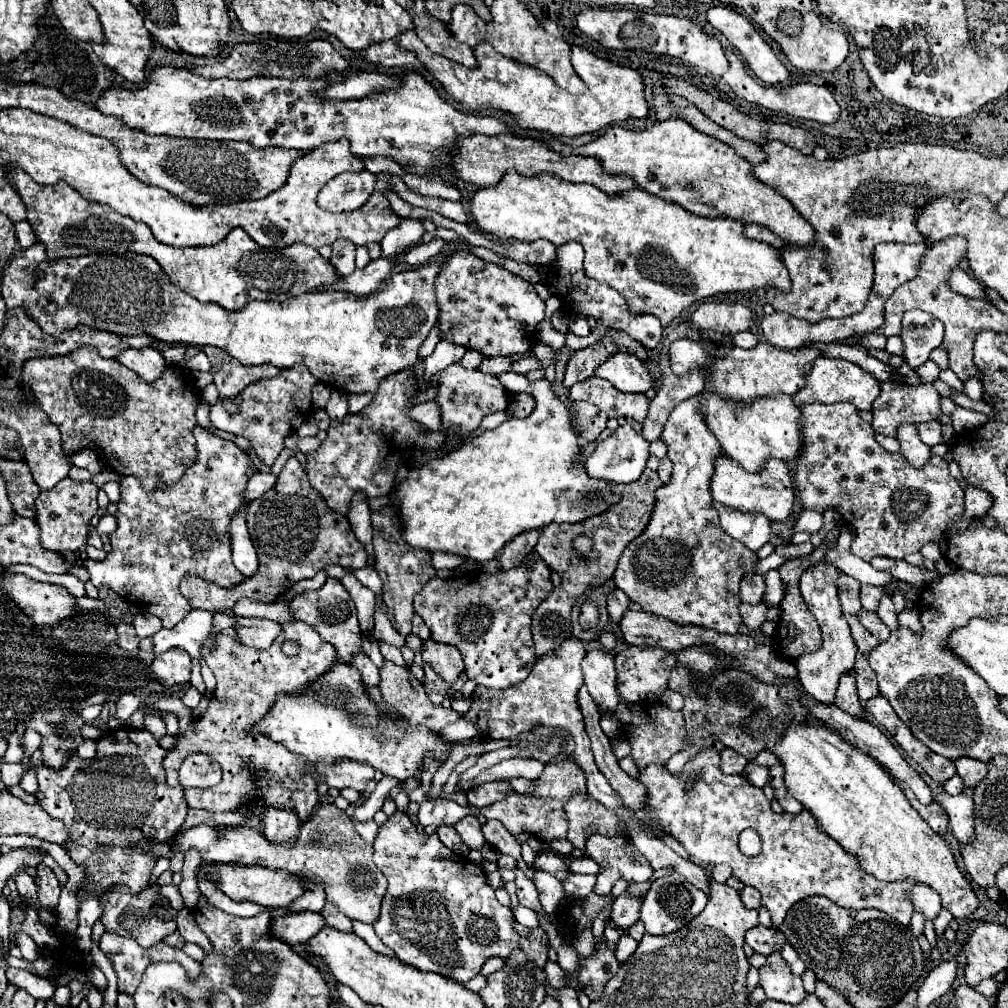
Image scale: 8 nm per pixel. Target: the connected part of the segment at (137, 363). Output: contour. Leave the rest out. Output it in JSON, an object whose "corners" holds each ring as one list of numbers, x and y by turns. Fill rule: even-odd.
{"corners":[[154,347,128,349,124,353,118,353,116,361,122,363,124,367,136,371,148,383,156,381,162,375,162,371,166,369,166,361,164,361,162,353,156,351]]}

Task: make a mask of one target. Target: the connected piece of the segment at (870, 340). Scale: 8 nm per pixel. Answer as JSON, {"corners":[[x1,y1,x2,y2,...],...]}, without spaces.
{"corners":[[870,333,870,335,864,335,858,345,866,347,866,349,884,349,886,347,886,337,884,335,878,335,878,333]]}

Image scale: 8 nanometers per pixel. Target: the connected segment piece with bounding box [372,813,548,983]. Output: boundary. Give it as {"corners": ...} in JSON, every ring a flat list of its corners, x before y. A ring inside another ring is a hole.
{"corners":[[394,813,388,821,380,827,376,841,372,843,374,849,374,863,382,869,384,877,388,879,388,891,384,895,384,903,380,909,378,919,372,923,380,941,390,947,400,961,420,969,420,971,434,971,444,977,456,979,460,983,470,981,480,973,480,967,488,957,508,957,516,945,522,945,528,959,538,967,544,967,548,955,546,945,548,937,542,929,534,929,532,937,520,937,514,931,514,915,508,907,502,907,496,897,494,889,488,885,484,871,462,857,462,861,442,845,436,833,420,835,416,825,404,815]]}

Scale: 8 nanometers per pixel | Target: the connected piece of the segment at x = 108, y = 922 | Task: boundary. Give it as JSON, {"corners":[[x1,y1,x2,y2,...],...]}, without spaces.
{"corners":[[114,885,108,889,100,901,104,903,102,917,100,921,104,923,108,933,116,933,122,937,132,937,138,941,142,947,152,947,158,941,162,941,166,935,176,931,176,911,170,907,168,899,158,893,158,885,148,885,142,893,132,893,126,885]]}

